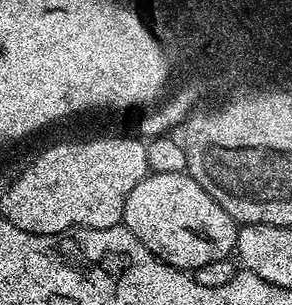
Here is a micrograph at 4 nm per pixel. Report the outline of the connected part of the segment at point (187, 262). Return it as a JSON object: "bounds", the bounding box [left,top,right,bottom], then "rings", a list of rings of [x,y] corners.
{"bounds":[122,173,239,271],"rings":[[[186,173],[147,175],[143,181],[136,183],[136,187],[132,187],[128,203],[124,203],[122,219],[132,235],[136,235],[136,239],[140,239],[149,252],[168,263],[172,269],[193,271],[204,267],[206,263],[229,258],[234,253],[234,244],[238,238],[239,226],[224,211],[224,207],[220,207],[220,203],[216,203],[216,199],[212,199],[212,195],[208,195],[208,191],[204,191],[204,187],[200,187],[200,183],[193,181]]]}

